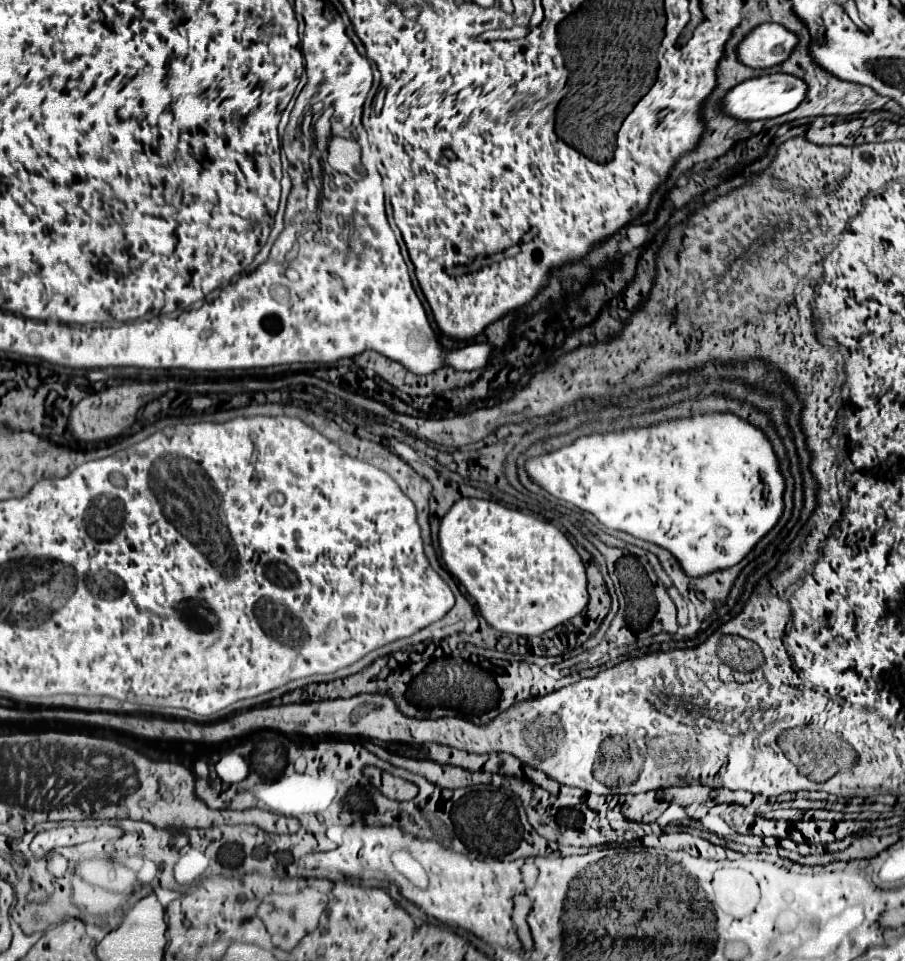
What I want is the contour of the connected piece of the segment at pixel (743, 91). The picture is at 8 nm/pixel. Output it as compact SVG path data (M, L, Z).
M765 74L759 78L751 78L747 82L737 84L723 100L723 112L735 116L739 120L767 120L775 116L783 116L795 110L807 98L807 84L805 80L791 76L791 74Z

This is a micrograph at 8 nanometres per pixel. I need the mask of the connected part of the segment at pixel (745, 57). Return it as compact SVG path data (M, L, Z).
M781 24L757 26L737 48L739 60L751 68L773 68L783 64L799 44L799 36Z

